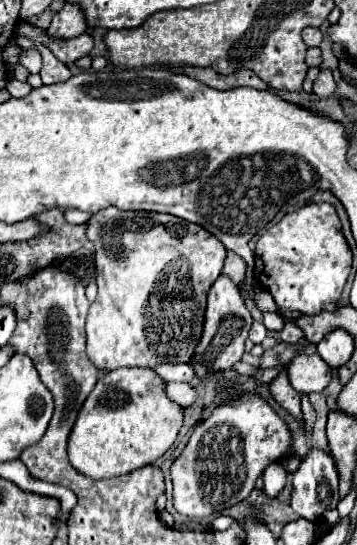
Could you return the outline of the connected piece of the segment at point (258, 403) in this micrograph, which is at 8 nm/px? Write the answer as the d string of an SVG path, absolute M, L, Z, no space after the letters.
M242 394L230 402L216 406L212 416L196 426L186 448L172 464L170 472L174 482L174 510L190 518L206 518L214 512L222 512L242 502L254 490L256 480L264 472L264 468L274 460L286 458L290 450L292 438L286 422L258 394Z

